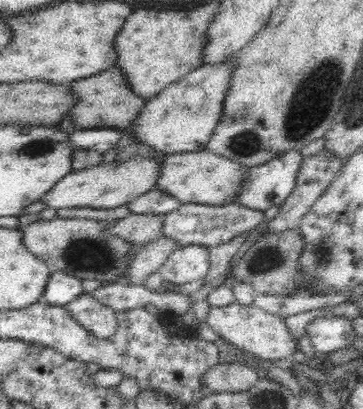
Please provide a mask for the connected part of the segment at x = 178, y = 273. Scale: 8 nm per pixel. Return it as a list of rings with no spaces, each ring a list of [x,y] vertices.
[[[179,246],[158,269],[165,283],[181,285],[203,279],[209,271],[210,251],[207,246]]]

